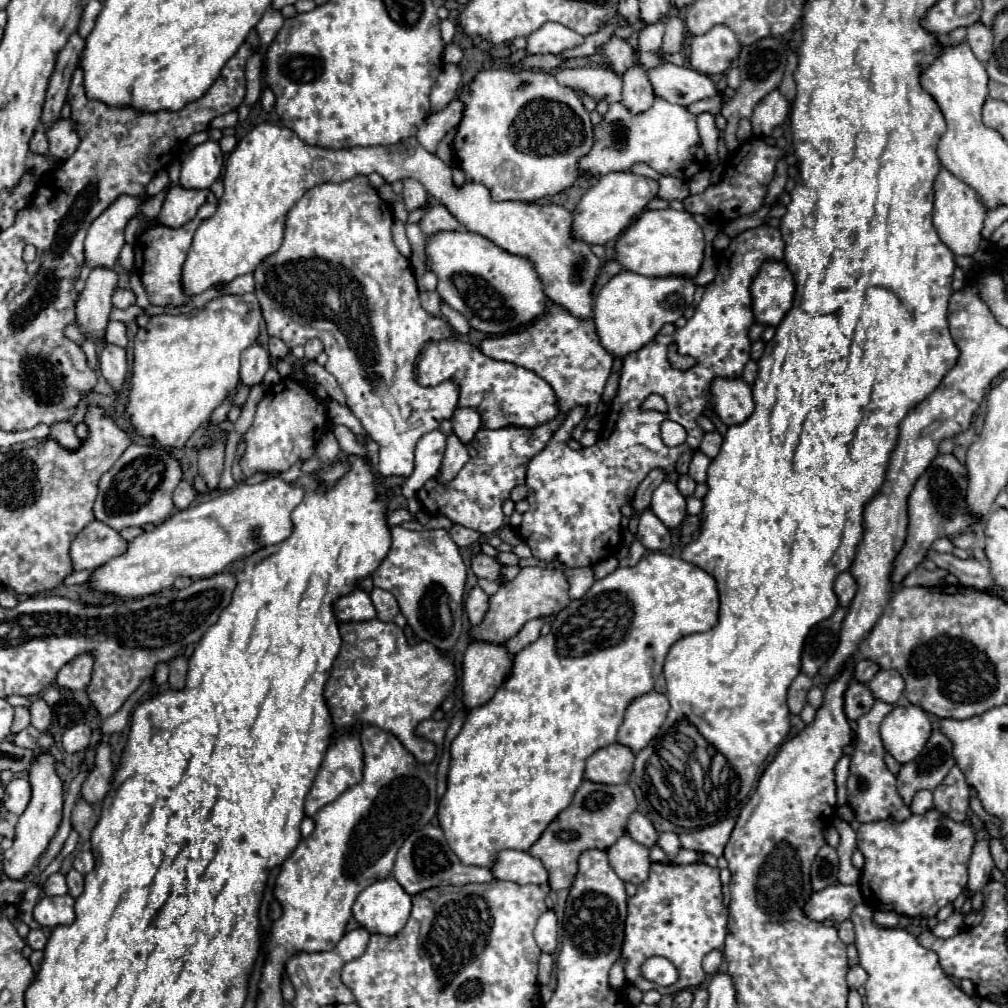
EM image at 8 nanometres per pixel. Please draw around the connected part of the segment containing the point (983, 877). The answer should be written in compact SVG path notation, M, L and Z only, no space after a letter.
M984 827L984 829L976 831L976 843L974 843L972 859L970 859L970 867L968 867L970 893L982 889L988 883L992 869L994 869L994 861L988 851L988 829Z

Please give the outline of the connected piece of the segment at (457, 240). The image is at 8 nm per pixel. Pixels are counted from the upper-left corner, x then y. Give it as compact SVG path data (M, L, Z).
M438 231L430 235L426 241L426 265L428 271L438 275L436 293L478 331L492 335L512 333L546 311L546 295L530 261L502 251L472 231Z

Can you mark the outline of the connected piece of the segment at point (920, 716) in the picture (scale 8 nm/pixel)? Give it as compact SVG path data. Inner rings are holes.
M896 705L880 727L884 749L898 761L912 761L926 745L932 733L932 723L924 709L916 705Z

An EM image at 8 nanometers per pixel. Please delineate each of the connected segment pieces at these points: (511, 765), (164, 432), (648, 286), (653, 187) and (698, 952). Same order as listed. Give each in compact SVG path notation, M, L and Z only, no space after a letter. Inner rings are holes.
M648 553L640 559L638 565L618 567L614 573L606 575L604 579L598 579L582 599L570 601L570 605L556 615L556 633L548 633L546 637L540 637L538 641L530 643L520 653L516 653L512 673L508 675L504 685L496 691L496 695L488 703L484 703L484 705L480 705L480 707L476 707L468 713L468 717L462 725L462 731L458 733L458 737L450 745L448 787L446 787L444 797L440 799L436 817L440 821L440 827L444 831L448 845L458 855L460 863L476 865L476 867L492 867L500 849L528 851L532 847L532 843L536 843L536 839L540 839L540 835L548 827L548 823L552 823L552 819L556 819L556 815L560 811L564 811L564 807L568 807L568 803L572 803L572 795L576 793L576 787L580 787L580 783L584 781L586 759L596 749L606 747L606 745L616 741L616 733L618 733L618 727L624 719L624 711L626 711L628 703L634 697L652 691L654 679L662 671L664 657L666 657L668 649L678 639L682 639L686 635L708 631L710 627L714 627L718 623L718 607L720 607L718 587L716 587L716 579L710 573L706 573L704 569L700 569L700 567L696 567L696 565L684 561L684 559L678 559L678 557L672 557L672 555L666 555L666 553Z
M244 293L244 295L220 295L216 299L212 299L210 303L206 303L202 309L194 309L186 315L156 315L150 317L150 321L138 329L136 339L134 339L134 365L132 365L132 389L130 389L130 401L128 401L128 415L136 427L136 431L144 437L154 437L158 443L162 443L164 447L184 447L186 441L192 437L192 433L210 419L212 411L216 407L220 407L220 403L224 403L224 399L228 397L228 393L238 385L240 377L238 377L238 369L240 369L240 353L244 349L248 349L252 343L258 341L260 335L260 323L262 323L262 309L260 303L256 299L254 293Z
M632 271L614 275L598 293L592 309L596 333L602 347L612 357L624 357L638 351L660 331L664 323L674 323L694 301L696 285L684 277L644 277Z
M612 171L598 179L594 187L588 189L588 193L580 199L576 211L574 211L574 229L572 233L580 237L582 241L594 245L594 243L608 243L610 239L616 239L624 229L630 227L630 223L646 209L648 201L658 195L658 181L642 175L634 175L630 171Z
M652 863L648 881L638 885L636 897L628 899L628 917L622 943L622 957L626 957L626 979L642 991L656 989L662 995L674 995L676 991L698 987L706 973L702 971L702 959L712 949L724 947L728 923L728 909L722 899L722 885L718 869L706 863L676 865L676 863ZM648 957L666 957L678 969L678 981L670 987L648 983L640 975L640 965Z

